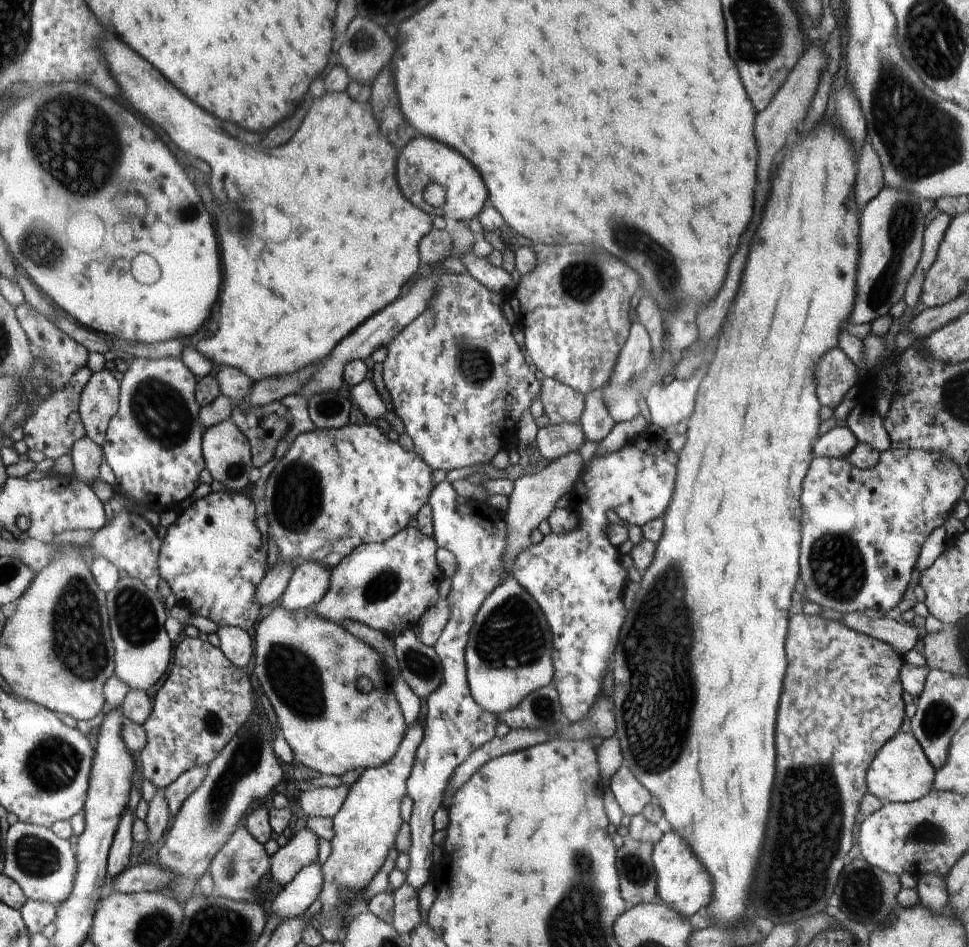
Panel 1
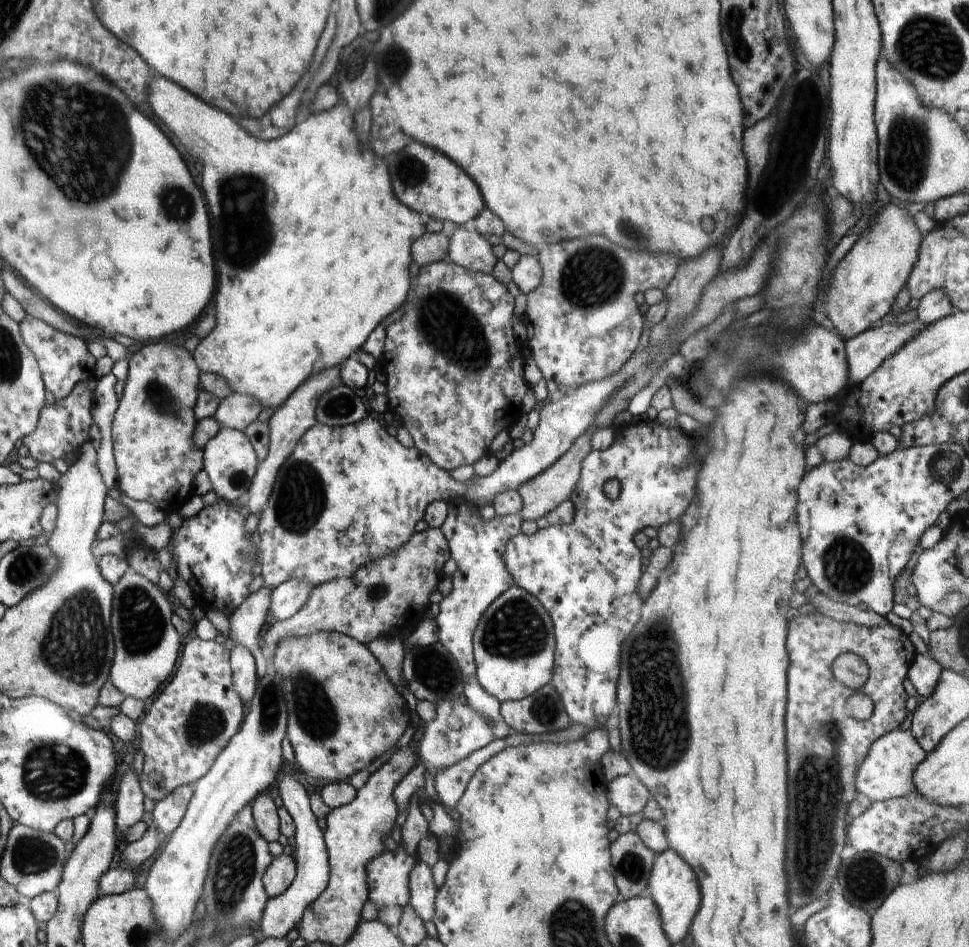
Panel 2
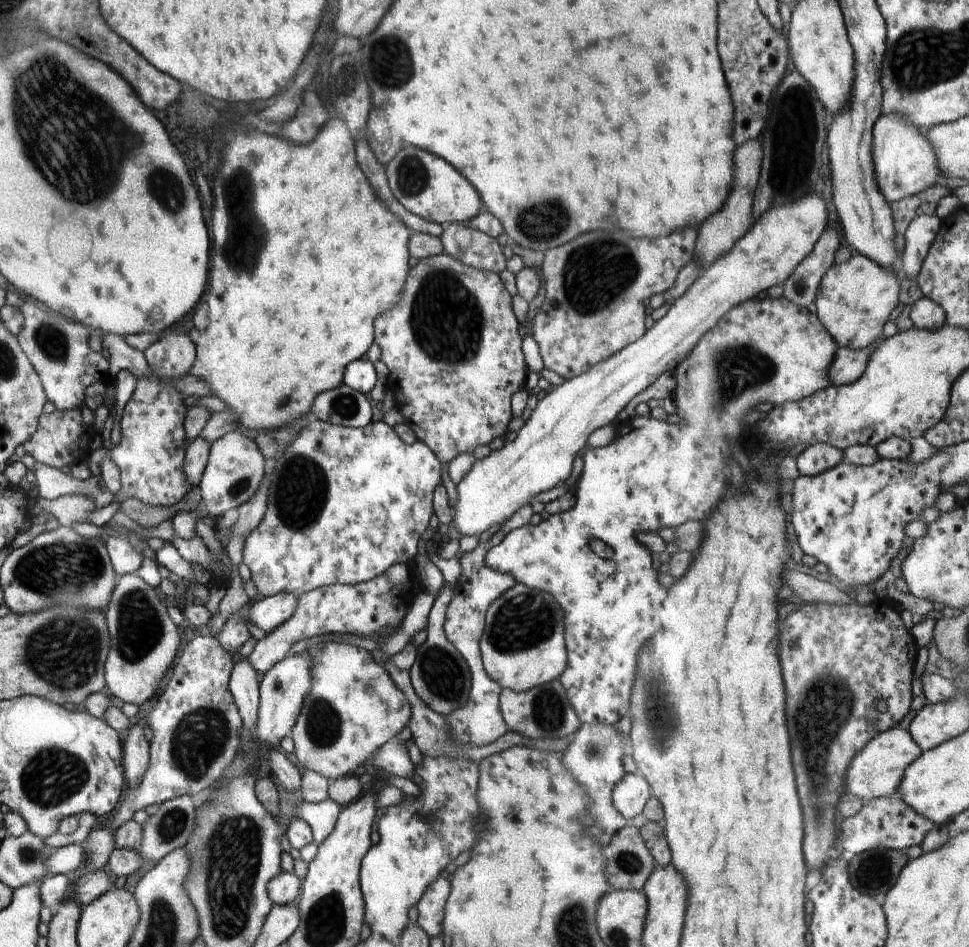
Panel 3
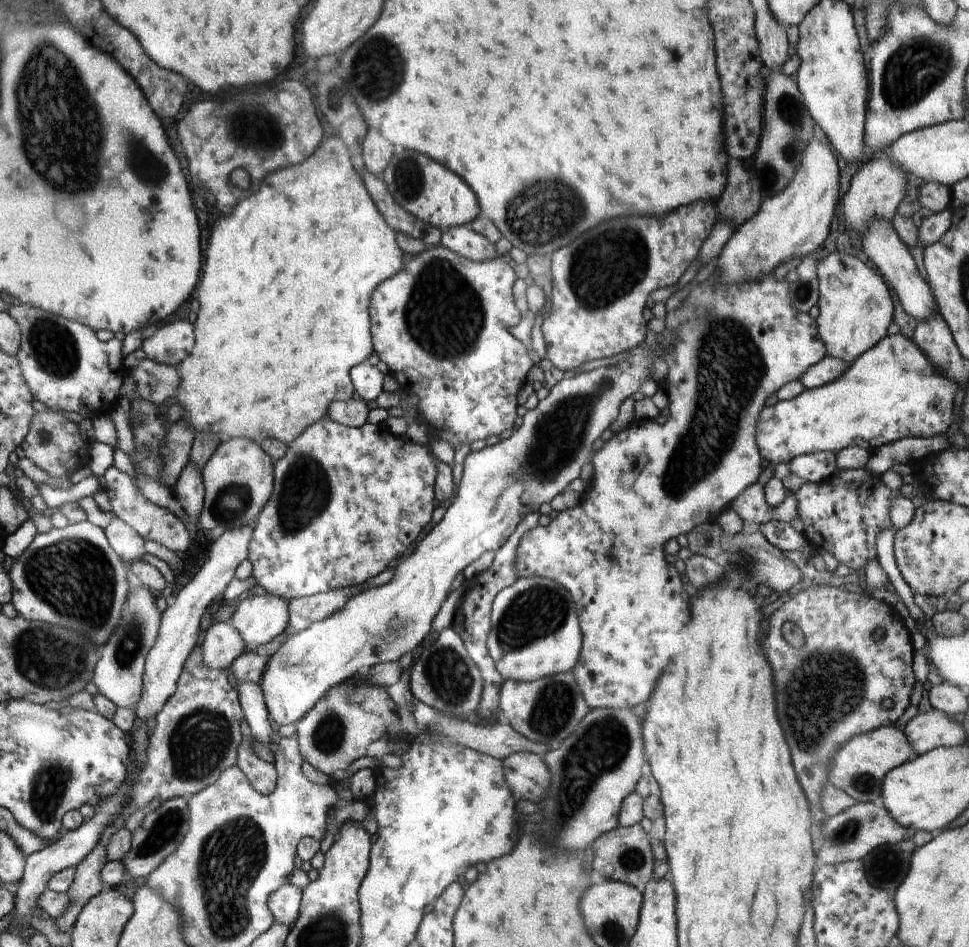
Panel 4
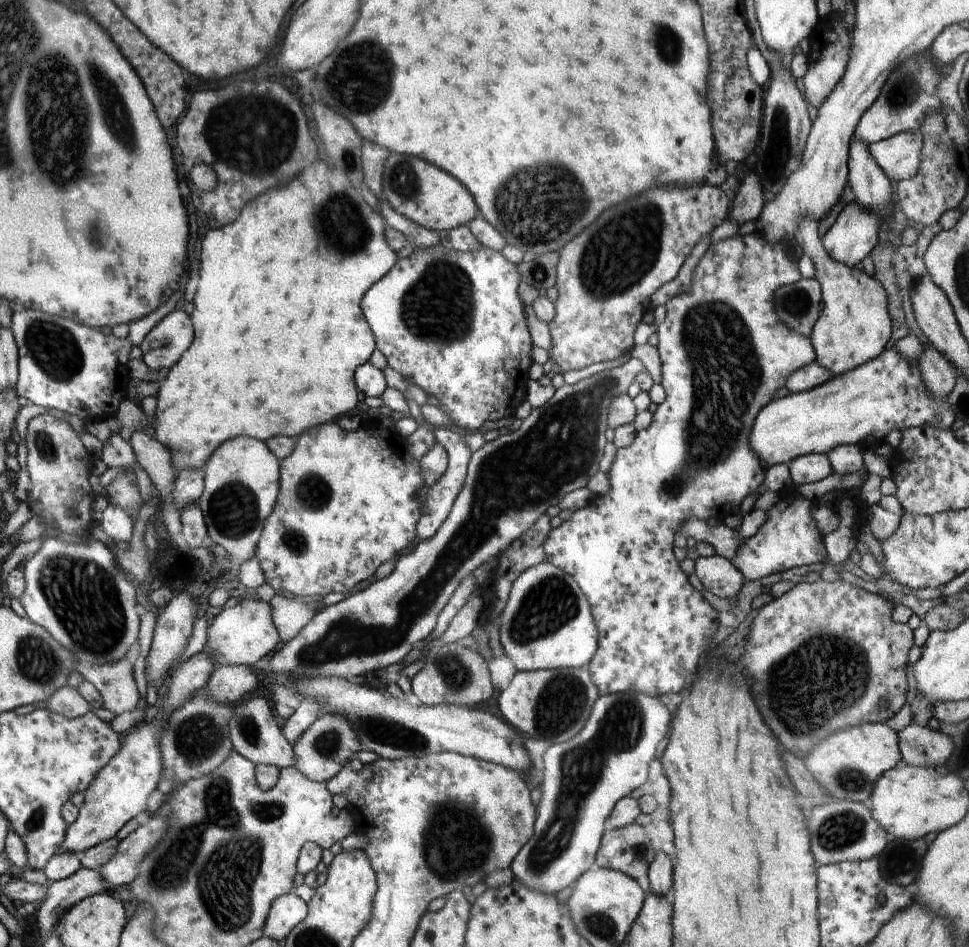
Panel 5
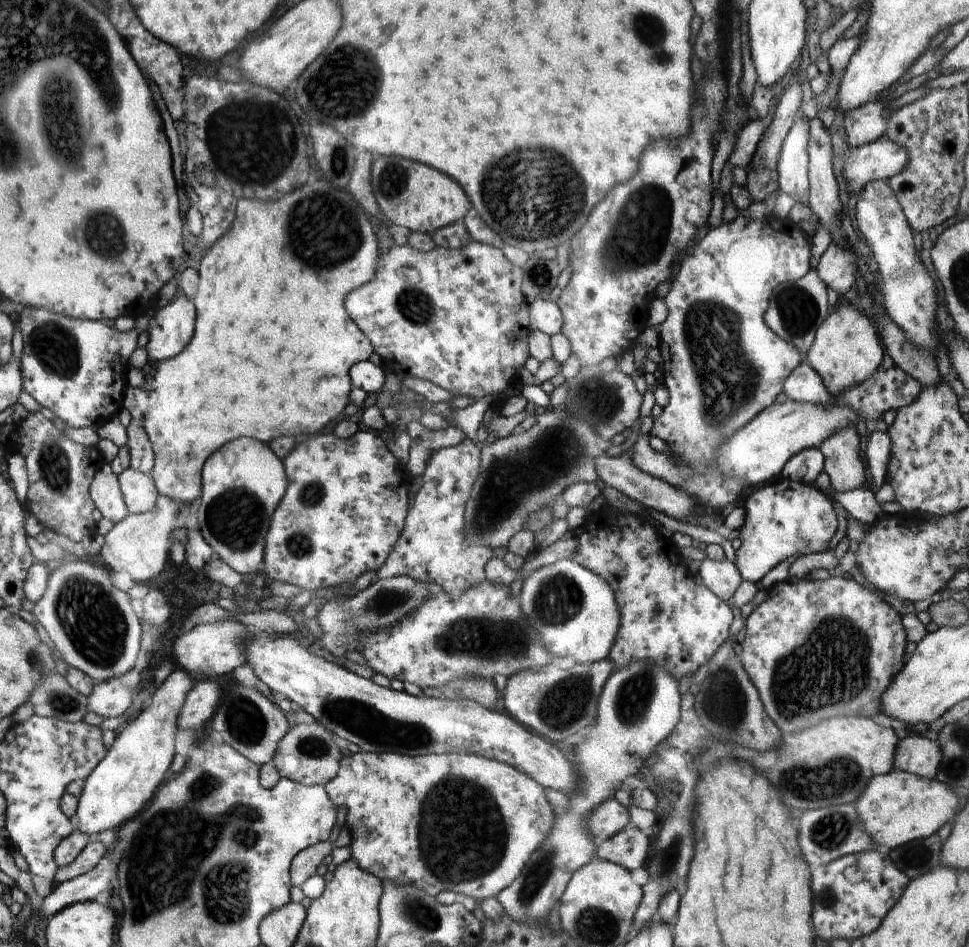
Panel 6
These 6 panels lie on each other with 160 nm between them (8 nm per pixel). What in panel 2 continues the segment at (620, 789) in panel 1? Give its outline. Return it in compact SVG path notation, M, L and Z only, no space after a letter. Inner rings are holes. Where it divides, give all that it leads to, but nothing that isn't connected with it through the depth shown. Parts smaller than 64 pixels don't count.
M634 775L616 777L606 787L609 804L616 806L627 817L642 812L652 798L644 783Z

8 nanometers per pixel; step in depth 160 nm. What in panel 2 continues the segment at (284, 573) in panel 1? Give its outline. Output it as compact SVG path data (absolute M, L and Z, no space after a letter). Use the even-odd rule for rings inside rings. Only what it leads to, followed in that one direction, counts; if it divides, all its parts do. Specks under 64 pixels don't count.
M261 587L258 591L250 593L240 606L229 614L230 638L236 643L243 644L253 654L259 677L269 674L270 667L263 658L258 645L258 634L268 620L271 607L270 587Z

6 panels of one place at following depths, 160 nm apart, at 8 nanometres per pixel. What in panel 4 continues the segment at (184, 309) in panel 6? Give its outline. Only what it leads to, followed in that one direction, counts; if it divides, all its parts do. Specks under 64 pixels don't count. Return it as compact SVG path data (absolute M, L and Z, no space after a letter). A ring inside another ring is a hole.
M182 320L164 324L151 336L144 337L141 348L146 358L177 368L194 348L192 326Z

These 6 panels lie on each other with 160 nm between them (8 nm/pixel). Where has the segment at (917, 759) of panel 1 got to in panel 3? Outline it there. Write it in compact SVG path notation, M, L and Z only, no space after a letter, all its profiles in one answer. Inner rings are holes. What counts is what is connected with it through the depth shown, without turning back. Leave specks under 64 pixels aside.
M899 724L877 734L876 738L868 742L864 750L852 759L847 770L845 792L855 794L865 802L878 797L891 797L898 793L905 770L922 753L912 735Z

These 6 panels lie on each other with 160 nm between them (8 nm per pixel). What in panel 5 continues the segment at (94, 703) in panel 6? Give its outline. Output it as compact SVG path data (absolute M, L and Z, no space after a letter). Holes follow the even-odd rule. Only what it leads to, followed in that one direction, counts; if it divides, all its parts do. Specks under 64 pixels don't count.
M127 655L120 661L102 666L80 664L76 672L96 687L103 700L103 708L119 715L138 706L132 665Z

